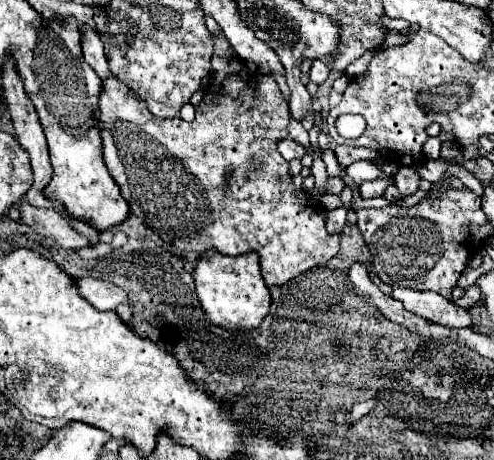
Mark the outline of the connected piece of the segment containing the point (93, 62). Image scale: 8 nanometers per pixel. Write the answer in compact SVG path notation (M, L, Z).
M85 31L85 39L83 39L83 55L85 55L85 61L95 69L95 73L97 73L101 79L111 77L109 63L107 63L105 51L103 51L103 43L101 43L101 39L99 39L97 33Z

